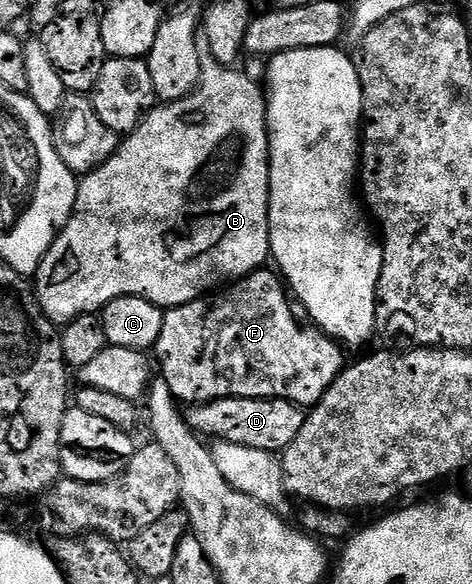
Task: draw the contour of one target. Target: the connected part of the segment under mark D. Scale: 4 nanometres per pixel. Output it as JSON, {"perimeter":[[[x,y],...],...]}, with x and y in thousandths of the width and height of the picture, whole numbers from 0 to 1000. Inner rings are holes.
{"perimeter":[[[479,680],[458,687],[436,687],[432,693],[407,693],[394,702],[396,729],[424,750],[462,752],[485,760],[536,767],[576,779],[597,777],[600,771],[638,745],[650,707],[644,695],[585,680]]]}

